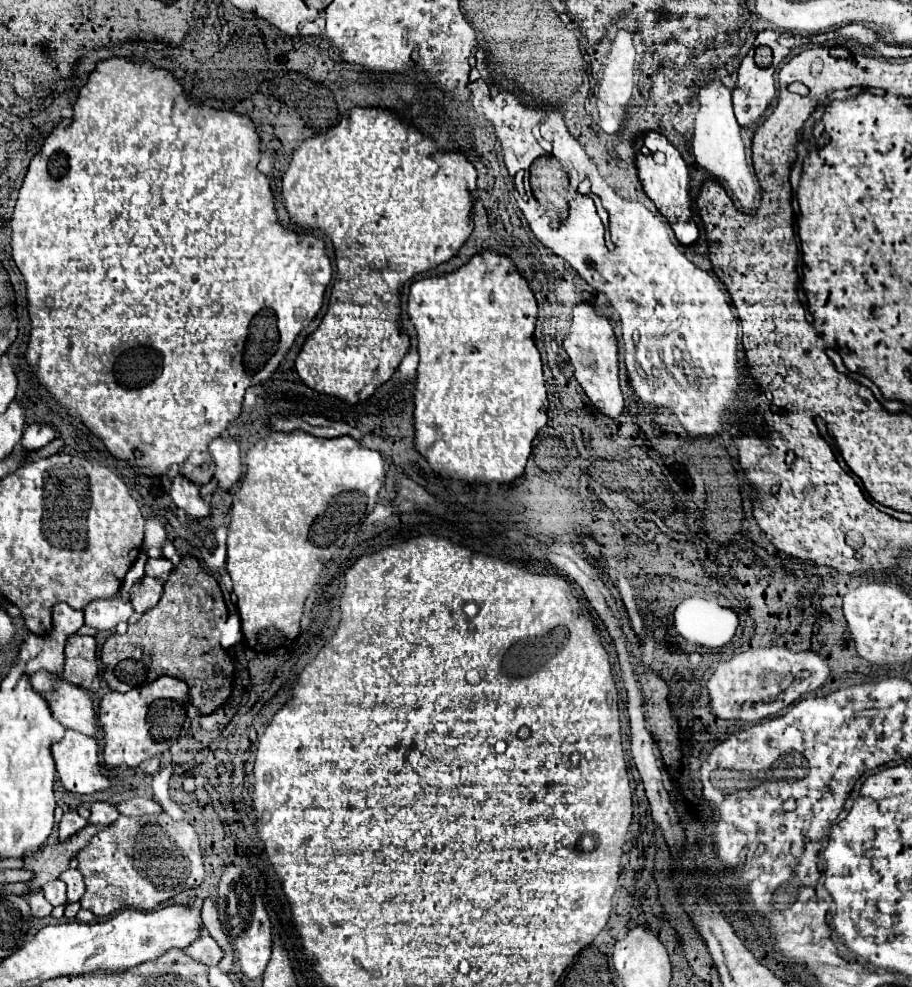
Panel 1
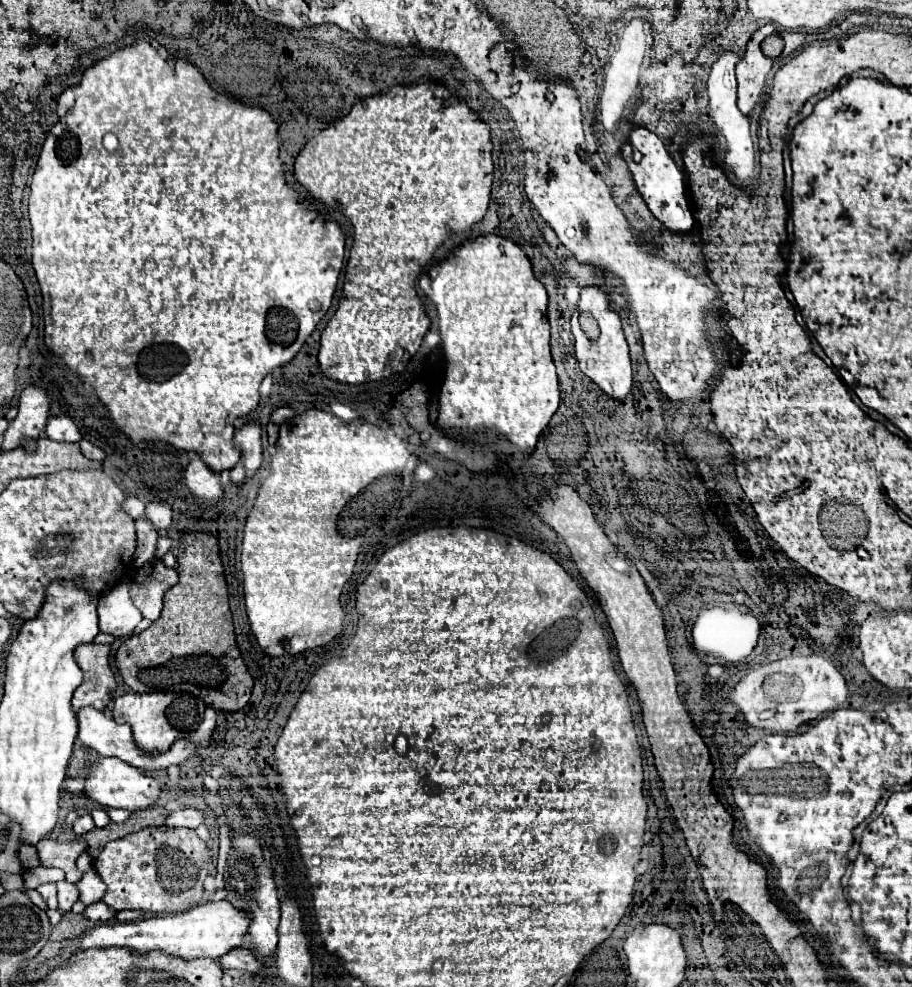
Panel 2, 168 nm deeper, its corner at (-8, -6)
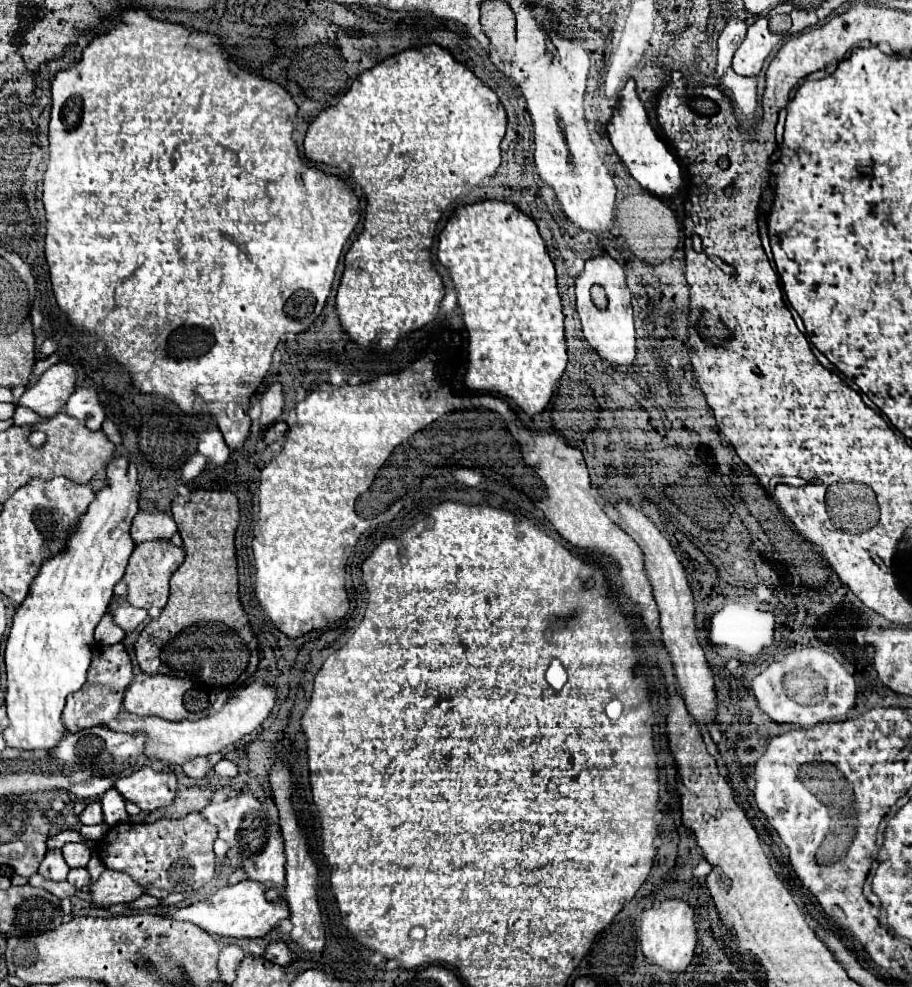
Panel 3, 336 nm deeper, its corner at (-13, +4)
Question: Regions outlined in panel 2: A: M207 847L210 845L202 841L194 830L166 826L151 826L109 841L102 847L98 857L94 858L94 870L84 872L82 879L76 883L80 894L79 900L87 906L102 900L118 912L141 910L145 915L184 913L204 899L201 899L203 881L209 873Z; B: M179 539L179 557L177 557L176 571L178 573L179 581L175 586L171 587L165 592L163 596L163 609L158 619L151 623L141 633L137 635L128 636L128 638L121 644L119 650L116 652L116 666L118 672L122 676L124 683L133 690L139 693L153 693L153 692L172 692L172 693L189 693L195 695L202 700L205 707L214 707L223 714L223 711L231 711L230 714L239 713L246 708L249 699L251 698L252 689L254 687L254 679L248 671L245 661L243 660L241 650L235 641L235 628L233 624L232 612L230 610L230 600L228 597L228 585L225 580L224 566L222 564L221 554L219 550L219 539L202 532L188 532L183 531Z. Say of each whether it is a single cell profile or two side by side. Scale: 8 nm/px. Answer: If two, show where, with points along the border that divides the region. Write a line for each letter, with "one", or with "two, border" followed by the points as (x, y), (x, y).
A: two, border (95, 869), (106, 887), (102, 900)
B: one

